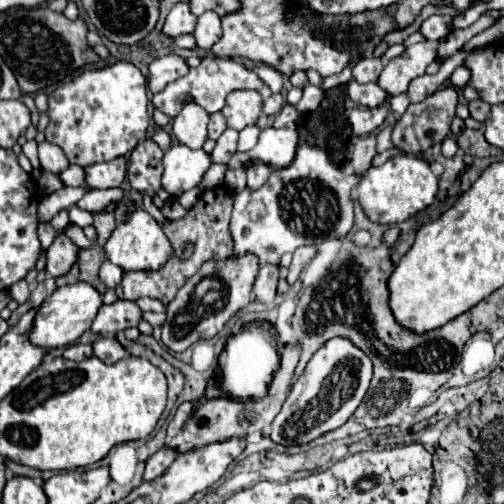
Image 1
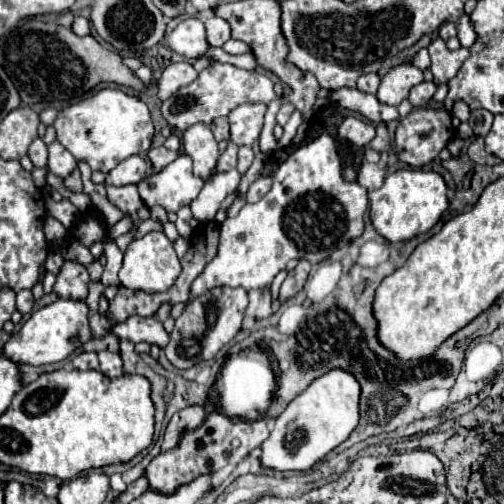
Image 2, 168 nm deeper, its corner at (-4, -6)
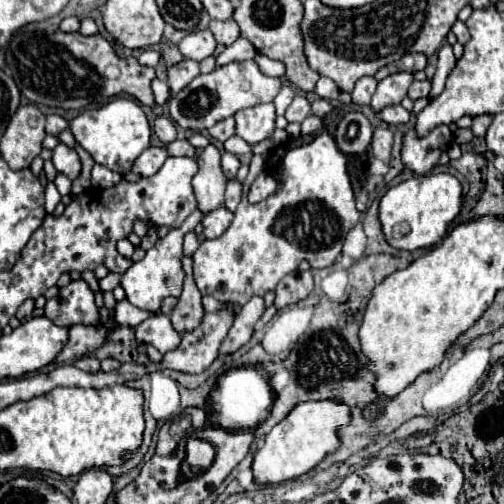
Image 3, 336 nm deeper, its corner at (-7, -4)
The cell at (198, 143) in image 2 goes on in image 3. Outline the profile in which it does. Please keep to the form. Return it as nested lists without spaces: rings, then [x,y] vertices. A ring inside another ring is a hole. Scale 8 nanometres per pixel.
[[[213,144],[207,146],[201,156],[197,156],[197,164],[199,172],[193,178],[193,190],[197,198],[197,208],[205,216],[223,206],[227,178],[221,170],[221,154]]]

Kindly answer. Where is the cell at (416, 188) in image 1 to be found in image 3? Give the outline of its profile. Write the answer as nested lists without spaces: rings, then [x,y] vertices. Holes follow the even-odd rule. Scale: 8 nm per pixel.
[[[425,174],[425,176],[413,176],[411,180],[405,180],[391,188],[379,204],[379,220],[383,226],[385,240],[399,250],[421,250],[435,246],[441,242],[441,238],[447,234],[449,224],[459,216],[461,212],[461,184],[451,174]],[[407,224],[409,234],[399,234],[397,226]]]

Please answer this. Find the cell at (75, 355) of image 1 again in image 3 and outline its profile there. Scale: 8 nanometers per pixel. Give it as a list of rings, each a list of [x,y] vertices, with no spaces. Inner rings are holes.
[[[87,356],[75,360],[73,366],[77,366],[79,370],[85,370],[85,372],[99,372],[101,370],[99,368],[99,360],[97,358],[87,358]]]

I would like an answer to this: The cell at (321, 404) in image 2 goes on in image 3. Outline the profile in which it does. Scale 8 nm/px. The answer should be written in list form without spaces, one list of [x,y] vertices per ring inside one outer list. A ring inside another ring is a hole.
[[[309,400],[303,404],[297,404],[285,420],[281,420],[267,436],[265,444],[255,452],[251,470],[253,480],[259,486],[267,484],[281,484],[285,480],[299,478],[307,474],[311,468],[315,468],[327,454],[333,454],[341,440],[337,436],[337,430],[345,426],[349,420],[347,406],[337,400]]]

